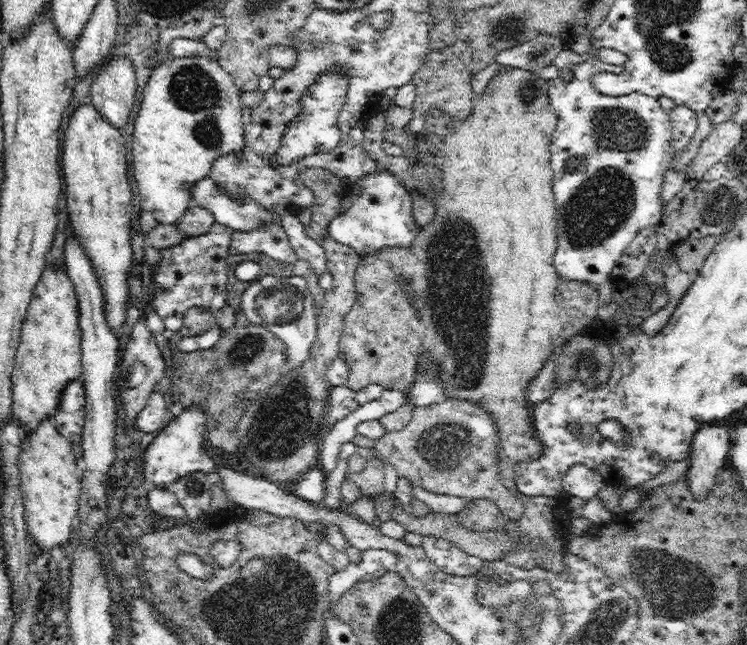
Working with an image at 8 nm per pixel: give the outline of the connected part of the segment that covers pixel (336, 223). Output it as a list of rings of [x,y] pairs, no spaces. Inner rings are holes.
[[[389,171],[366,174],[351,184],[350,206],[329,223],[329,236],[351,248],[361,257],[378,253],[384,248],[408,248],[421,234],[412,217],[410,190]]]

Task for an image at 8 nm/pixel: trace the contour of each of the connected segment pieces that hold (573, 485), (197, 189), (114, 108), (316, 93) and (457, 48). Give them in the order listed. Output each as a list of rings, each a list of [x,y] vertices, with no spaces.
[[[580,463],[572,465],[561,480],[560,486],[563,487],[565,496],[578,496],[588,500],[606,491],[602,475]]]
[[[209,176],[195,182],[192,198],[212,213],[215,222],[230,227],[233,232],[250,232],[274,224],[271,212],[247,196],[230,198]]]
[[[112,54],[99,68],[92,83],[90,102],[106,121],[118,130],[124,130],[134,108],[136,73],[128,57]]]
[[[326,72],[314,84],[310,84],[308,92],[300,98],[300,101],[302,101],[302,112],[286,128],[278,152],[270,158],[270,165],[278,165],[279,167],[311,154],[329,153],[336,148],[341,137],[337,118],[344,102],[346,102],[348,81],[343,74],[339,76],[337,72]]]
[[[460,38],[446,48],[430,50],[425,62],[420,65],[416,74],[411,78],[411,82],[415,84],[416,96],[413,102],[413,117],[409,122],[410,131],[415,134],[423,131],[426,111],[437,109],[455,120],[464,120],[472,112],[472,102],[476,95],[470,85],[472,74],[469,66],[472,57],[472,49]]]

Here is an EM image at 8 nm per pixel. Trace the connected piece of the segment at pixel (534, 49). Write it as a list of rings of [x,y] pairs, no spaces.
[[[540,35],[518,46],[502,50],[496,54],[494,62],[499,67],[518,67],[539,74],[543,68],[550,66],[559,52],[566,46],[556,36]]]

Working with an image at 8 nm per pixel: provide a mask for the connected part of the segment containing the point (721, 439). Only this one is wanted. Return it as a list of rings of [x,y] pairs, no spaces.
[[[726,423],[705,424],[695,434],[691,444],[691,465],[685,482],[694,501],[702,501],[710,494],[718,473],[727,467],[731,438]]]

